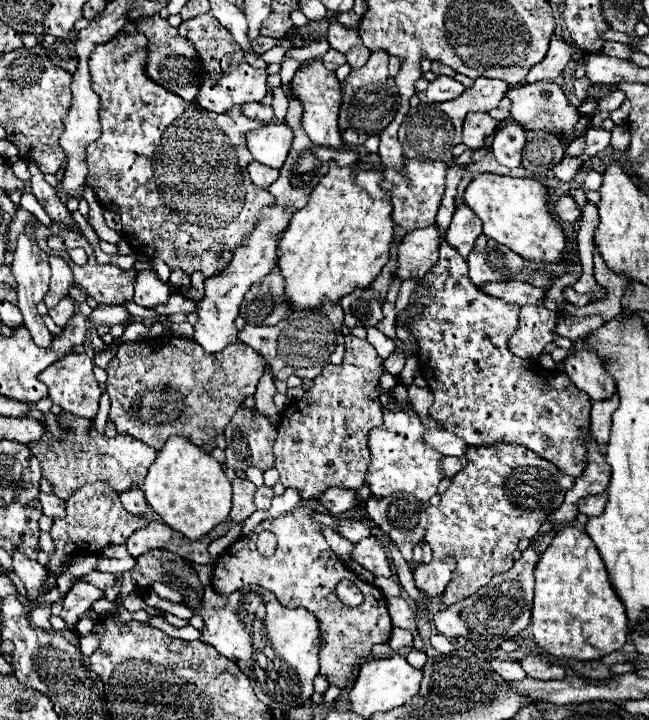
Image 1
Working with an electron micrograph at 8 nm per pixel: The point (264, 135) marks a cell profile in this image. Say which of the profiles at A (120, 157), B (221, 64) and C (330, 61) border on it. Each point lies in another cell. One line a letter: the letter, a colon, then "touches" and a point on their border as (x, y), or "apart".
A: touches (246, 140)
B: apart
C: apart

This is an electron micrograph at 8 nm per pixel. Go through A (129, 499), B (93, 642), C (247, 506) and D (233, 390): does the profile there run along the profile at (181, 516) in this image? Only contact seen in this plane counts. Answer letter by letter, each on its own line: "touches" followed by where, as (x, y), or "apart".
A: touches (145, 497)
B: apart
C: touches (232, 501)
D: touches (186, 439)

